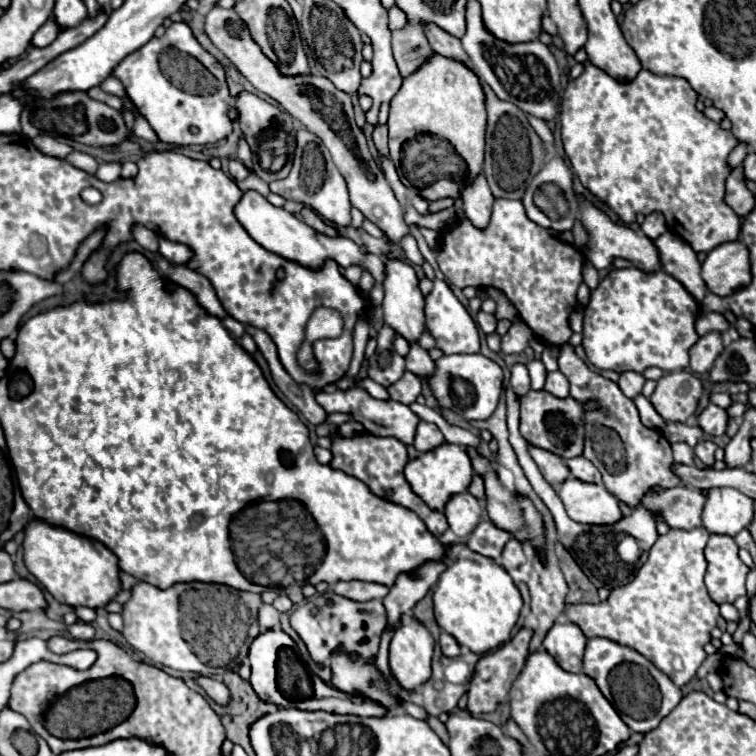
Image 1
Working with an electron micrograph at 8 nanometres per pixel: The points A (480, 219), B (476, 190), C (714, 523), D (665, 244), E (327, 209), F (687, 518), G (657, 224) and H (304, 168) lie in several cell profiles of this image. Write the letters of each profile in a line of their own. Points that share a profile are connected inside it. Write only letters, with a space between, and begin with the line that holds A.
A B
C
D
E H
F
G

